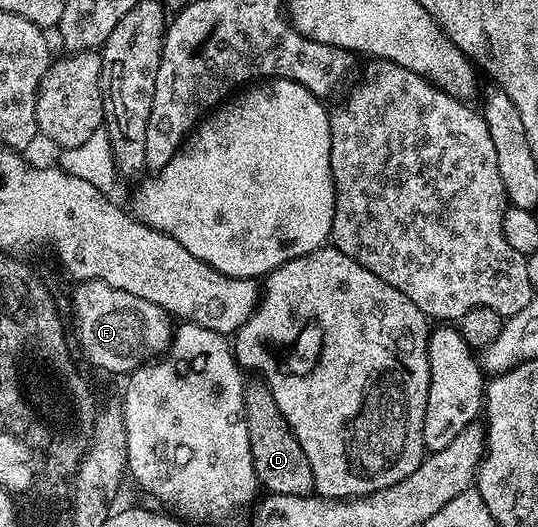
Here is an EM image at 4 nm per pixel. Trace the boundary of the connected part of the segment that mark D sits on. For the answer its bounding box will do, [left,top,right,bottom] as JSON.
[246,380,315,496]

